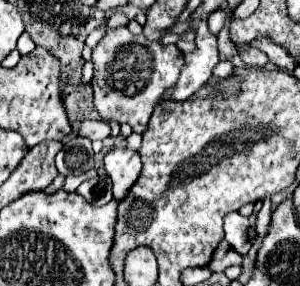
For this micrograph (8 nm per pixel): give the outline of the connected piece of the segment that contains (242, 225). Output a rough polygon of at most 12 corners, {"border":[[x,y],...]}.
{"border":[[256,215],[224,217],[230,247],[246,255],[256,239]]}

